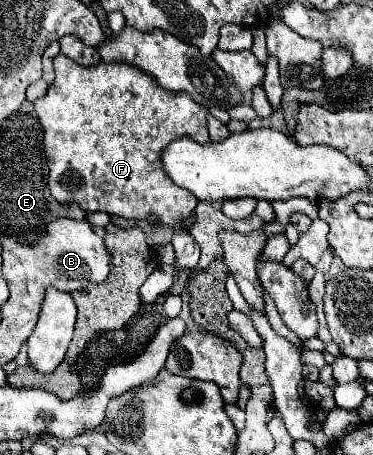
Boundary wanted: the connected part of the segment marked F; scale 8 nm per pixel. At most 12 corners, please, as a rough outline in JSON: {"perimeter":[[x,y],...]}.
{"perimeter":[[54,57],[34,103],[56,201],[182,229],[160,167],[206,109],[126,63]]}

